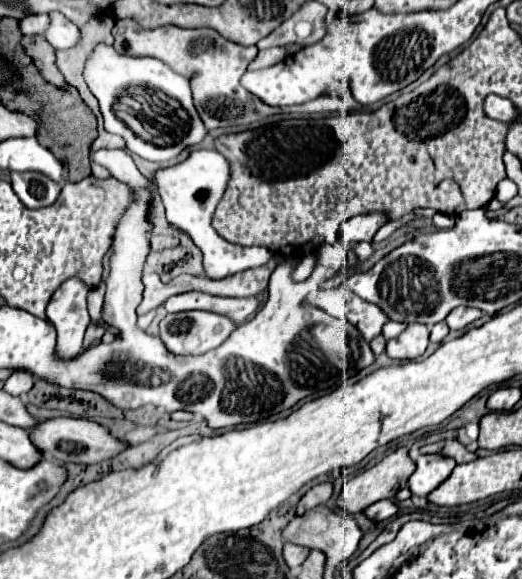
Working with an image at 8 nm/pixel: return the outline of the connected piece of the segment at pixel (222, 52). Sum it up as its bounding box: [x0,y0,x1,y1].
[112,19,288,129]

